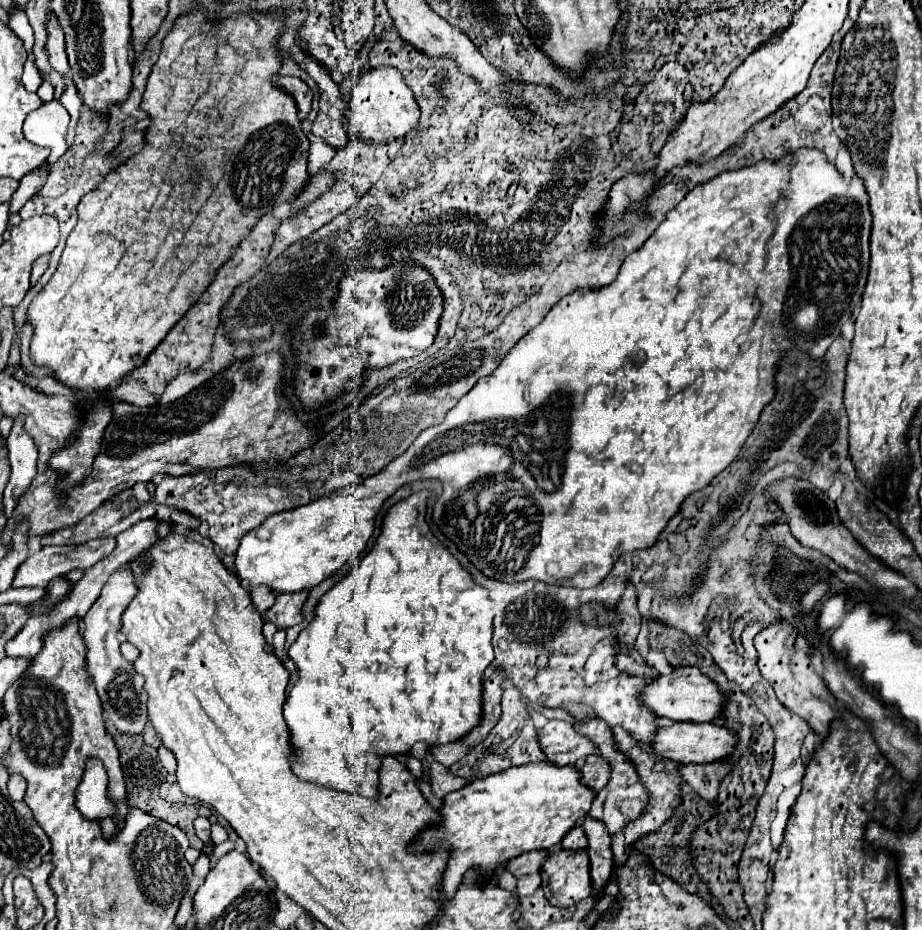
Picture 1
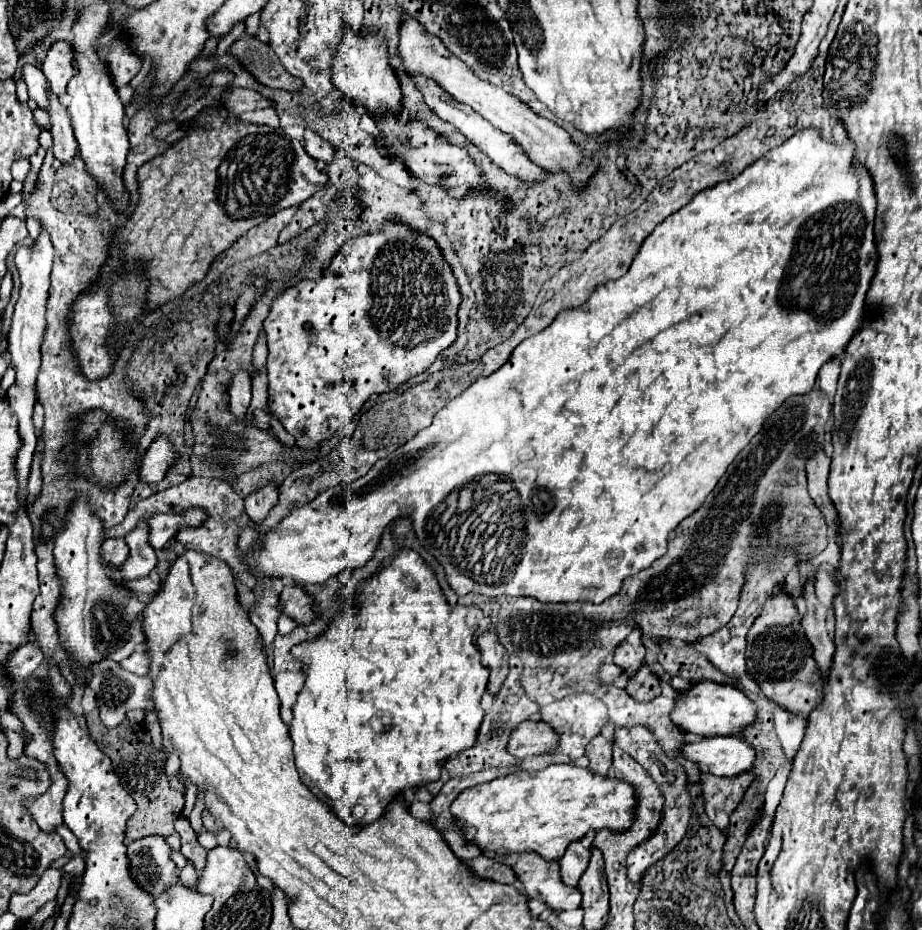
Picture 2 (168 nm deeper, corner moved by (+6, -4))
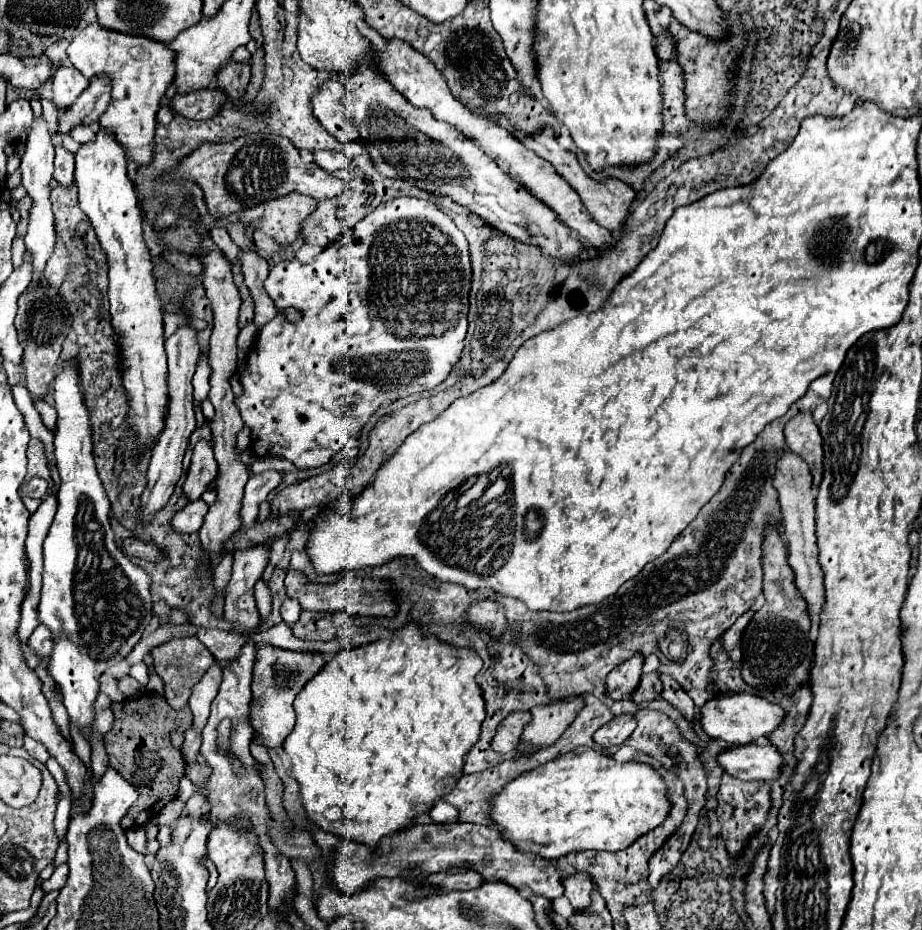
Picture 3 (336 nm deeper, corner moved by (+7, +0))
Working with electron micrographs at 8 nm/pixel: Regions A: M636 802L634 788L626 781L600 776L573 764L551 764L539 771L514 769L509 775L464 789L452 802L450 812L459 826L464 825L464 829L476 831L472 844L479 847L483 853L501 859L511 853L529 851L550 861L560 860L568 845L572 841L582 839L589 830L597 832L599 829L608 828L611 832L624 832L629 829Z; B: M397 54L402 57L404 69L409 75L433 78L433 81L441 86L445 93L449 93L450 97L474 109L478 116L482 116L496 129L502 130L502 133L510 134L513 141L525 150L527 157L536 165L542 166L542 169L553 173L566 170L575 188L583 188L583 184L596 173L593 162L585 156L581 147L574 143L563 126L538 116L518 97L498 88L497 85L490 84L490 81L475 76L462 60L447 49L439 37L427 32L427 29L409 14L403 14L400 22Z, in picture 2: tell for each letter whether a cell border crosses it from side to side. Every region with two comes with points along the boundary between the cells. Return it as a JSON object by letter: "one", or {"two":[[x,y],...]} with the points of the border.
{"A":"one","B":"one"}

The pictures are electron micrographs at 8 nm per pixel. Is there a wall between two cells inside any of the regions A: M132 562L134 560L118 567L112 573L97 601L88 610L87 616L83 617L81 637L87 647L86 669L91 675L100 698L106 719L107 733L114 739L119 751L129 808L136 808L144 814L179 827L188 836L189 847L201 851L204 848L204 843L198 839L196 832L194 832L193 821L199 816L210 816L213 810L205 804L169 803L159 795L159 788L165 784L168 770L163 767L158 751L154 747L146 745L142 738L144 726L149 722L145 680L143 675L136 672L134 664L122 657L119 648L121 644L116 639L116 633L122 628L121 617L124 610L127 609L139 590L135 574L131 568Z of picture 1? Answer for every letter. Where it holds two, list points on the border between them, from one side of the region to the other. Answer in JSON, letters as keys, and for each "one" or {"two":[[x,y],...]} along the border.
{"A":{"two":[[106,721],[108,720],[121,732],[141,734]]}}

